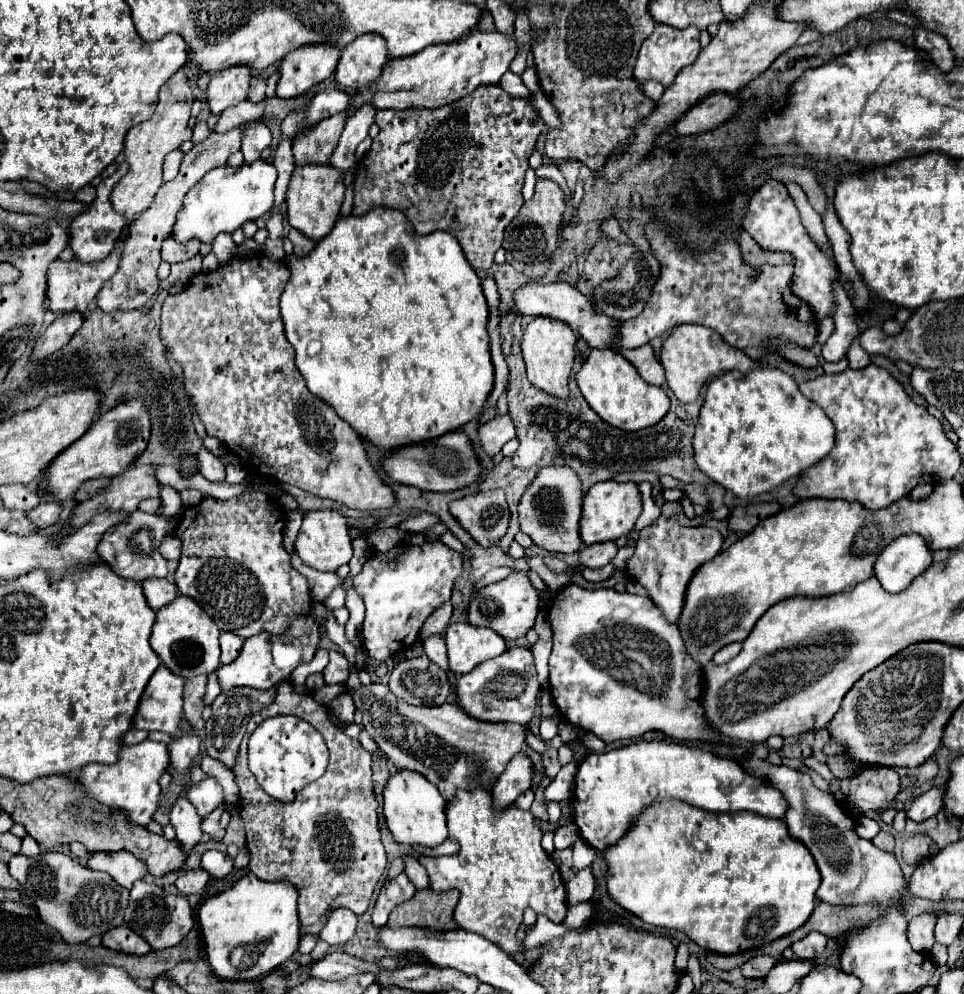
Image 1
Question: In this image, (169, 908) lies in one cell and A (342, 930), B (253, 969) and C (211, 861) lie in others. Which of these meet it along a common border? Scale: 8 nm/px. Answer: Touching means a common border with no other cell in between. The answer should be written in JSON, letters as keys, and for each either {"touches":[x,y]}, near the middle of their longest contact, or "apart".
{"A":"apart","B":{"touches":[195,917]},"C":"apart"}

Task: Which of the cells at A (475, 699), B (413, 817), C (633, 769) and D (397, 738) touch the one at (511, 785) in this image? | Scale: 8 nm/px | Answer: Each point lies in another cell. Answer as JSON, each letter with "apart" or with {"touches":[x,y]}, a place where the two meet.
{"A":"apart","B":"apart","C":"apart","D":{"touches":[510,761]}}

